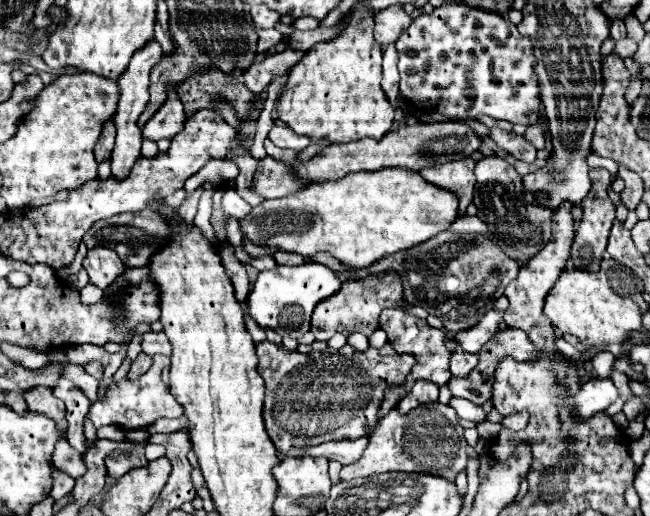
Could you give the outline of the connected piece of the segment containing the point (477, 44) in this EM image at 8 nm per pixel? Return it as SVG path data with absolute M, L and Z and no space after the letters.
M450 2L450 4L444 4L440 8L434 8L432 14L422 14L418 16L410 28L406 28L400 38L394 42L396 44L396 50L398 50L398 72L400 72L400 92L402 96L408 100L408 102L414 102L414 104L422 104L424 108L432 108L432 112L438 112L442 114L444 118L448 120L468 120L468 118L476 118L478 114L486 114L490 118L496 118L496 120L508 120L512 124L522 124L522 126L532 126L538 122L538 116L540 116L540 108L542 108L542 96L540 96L540 82L538 82L538 76L534 72L534 48L532 48L532 42L522 36L518 30L516 30L516 24L512 24L506 16L496 16L496 12L486 12L486 10L476 10L476 8L470 8L466 4L458 4L458 2Z

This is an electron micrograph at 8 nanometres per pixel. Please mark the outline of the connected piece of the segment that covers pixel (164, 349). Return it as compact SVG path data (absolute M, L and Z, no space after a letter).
M148 332L142 336L142 352L148 356L156 356L156 354L170 356L172 344L164 332Z

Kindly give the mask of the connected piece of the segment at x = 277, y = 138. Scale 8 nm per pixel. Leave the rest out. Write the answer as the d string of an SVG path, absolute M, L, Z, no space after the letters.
M286 124L282 126L274 126L268 134L268 138L272 140L274 146L278 148L290 148L290 150L304 150L308 144L310 144L310 138L308 136L298 136L294 130L290 130Z

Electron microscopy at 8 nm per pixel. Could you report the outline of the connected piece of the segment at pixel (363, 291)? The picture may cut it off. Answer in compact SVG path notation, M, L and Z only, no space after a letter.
M386 272L380 276L368 276L364 282L362 280L344 282L342 290L336 296L322 300L314 308L310 330L314 332L316 340L330 340L334 332L362 332L362 334L370 336L378 328L378 316L384 308L390 308L390 306L404 308L406 306L402 290L404 290L402 280L396 272Z

